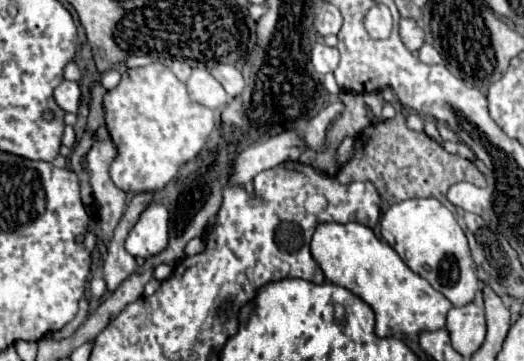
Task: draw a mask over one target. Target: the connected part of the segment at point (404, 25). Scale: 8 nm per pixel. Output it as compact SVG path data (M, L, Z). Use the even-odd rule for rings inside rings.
M405 18L399 22L399 36L401 36L401 42L407 46L407 50L419 50L423 44L423 30L411 18Z

